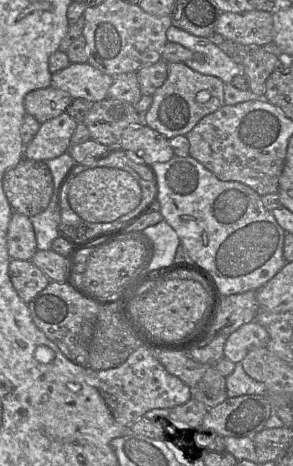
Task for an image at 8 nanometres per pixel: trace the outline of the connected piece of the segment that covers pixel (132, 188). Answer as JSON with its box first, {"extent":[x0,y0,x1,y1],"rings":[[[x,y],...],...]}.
{"extent":[68,167,142,222],"rings":[[[95,167],[77,174],[70,183],[68,201],[73,211],[87,222],[112,222],[134,210],[142,198],[137,180],[119,168]]]}

